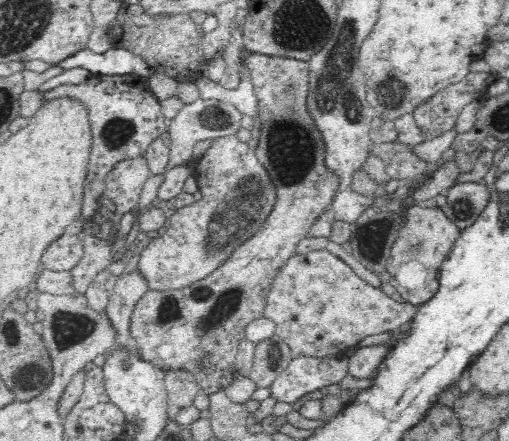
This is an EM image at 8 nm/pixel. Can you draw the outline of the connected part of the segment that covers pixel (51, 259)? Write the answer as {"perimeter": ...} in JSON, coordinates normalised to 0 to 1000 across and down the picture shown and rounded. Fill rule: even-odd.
{"perimeter":[[[126,531],[104,546],[83,578],[83,608],[102,615],[134,615],[145,610],[165,578],[161,533]]]}

